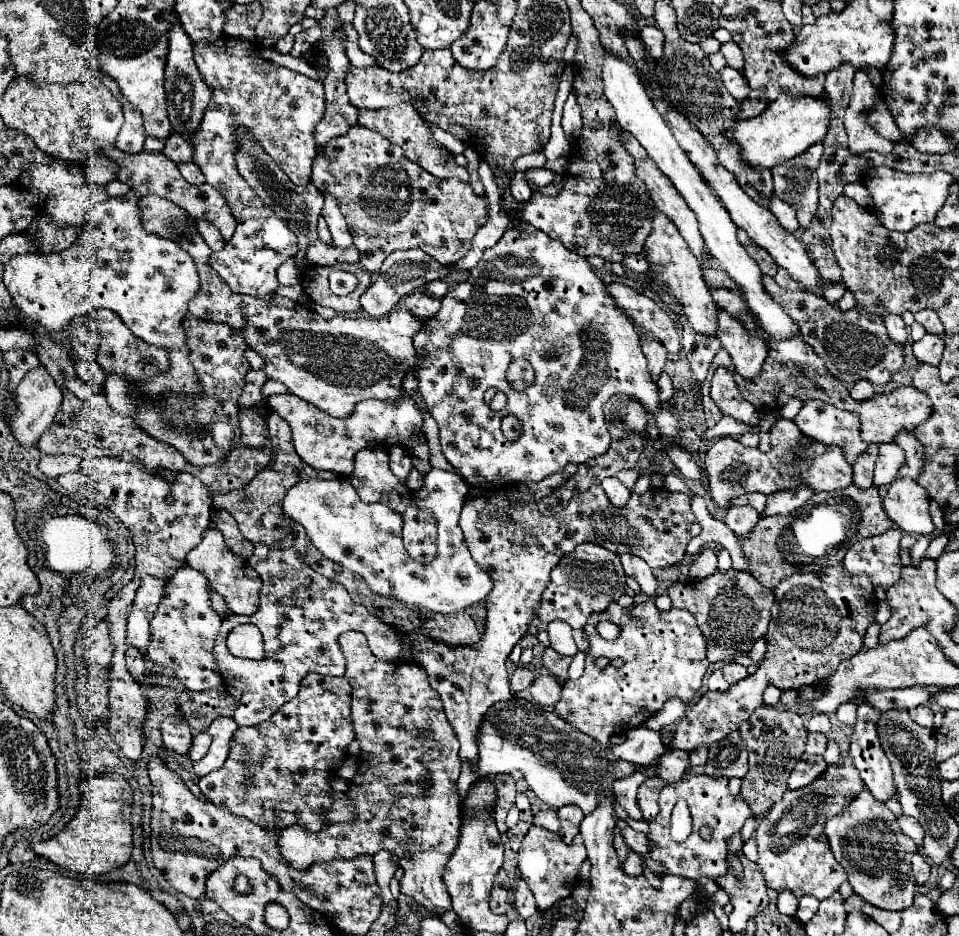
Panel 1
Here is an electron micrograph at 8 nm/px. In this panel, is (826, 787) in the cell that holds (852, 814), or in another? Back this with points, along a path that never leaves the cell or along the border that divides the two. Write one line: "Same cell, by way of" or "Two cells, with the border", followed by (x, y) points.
Two cells, with the border (847, 880), (846, 870), (835, 859), (832, 852), (825, 833), (825, 825), (831, 817), (838, 815), (845, 808), (845, 805), (858, 796), (865, 787)

